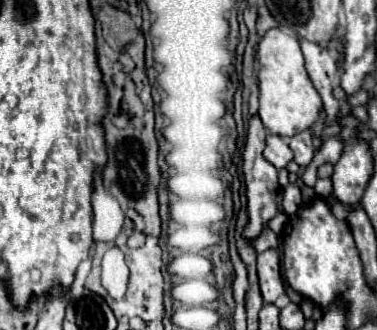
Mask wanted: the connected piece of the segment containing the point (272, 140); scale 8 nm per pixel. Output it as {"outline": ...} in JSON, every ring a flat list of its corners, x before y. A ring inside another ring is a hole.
{"outline":[[268,135,266,137,266,149,264,149,264,159,270,161,276,169,282,169,292,161,292,149,288,147,286,139,278,135]]}

